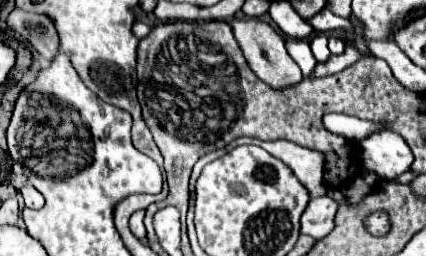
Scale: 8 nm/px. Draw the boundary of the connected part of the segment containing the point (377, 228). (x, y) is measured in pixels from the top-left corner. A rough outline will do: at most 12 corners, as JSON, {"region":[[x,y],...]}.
{"region":[[385,214],[367,218],[367,226],[373,234],[385,234],[389,220]]}

